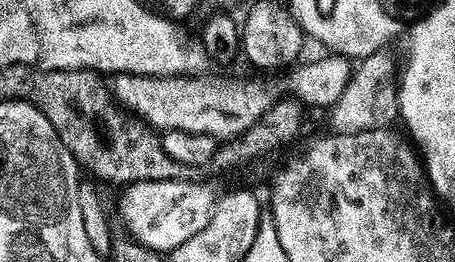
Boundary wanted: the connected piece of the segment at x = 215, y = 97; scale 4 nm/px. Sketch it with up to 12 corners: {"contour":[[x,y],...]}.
{"contour":[[329,53],[278,79],[114,74],[158,133],[228,141],[281,99],[331,108],[355,67]]}

